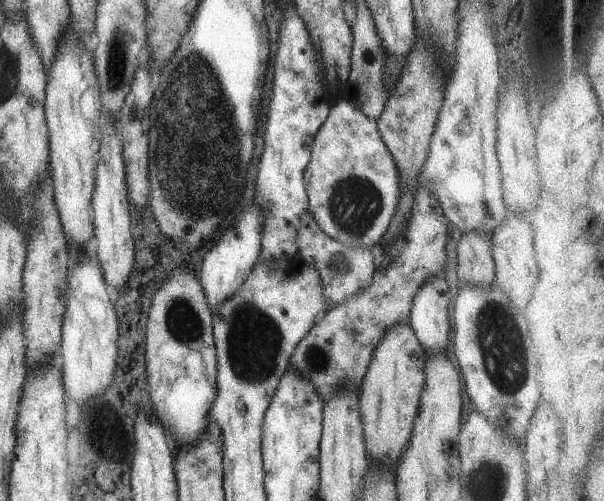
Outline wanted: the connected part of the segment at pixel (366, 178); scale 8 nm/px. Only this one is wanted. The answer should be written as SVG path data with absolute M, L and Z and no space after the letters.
M341 96L329 108L326 120L314 135L303 181L307 194L307 211L314 217L318 228L336 242L361 249L375 245L383 230L386 230L401 189L397 170L382 142L376 121L364 116L352 102Z

